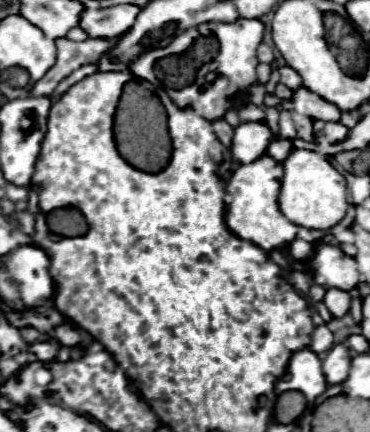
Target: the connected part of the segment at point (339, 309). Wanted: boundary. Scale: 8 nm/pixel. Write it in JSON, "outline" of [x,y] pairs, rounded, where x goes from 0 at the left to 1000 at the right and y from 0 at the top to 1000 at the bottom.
{"outline":[[[886,671],[870,699],[881,704],[903,736],[924,736],[946,713],[946,685],[930,671]]]}

